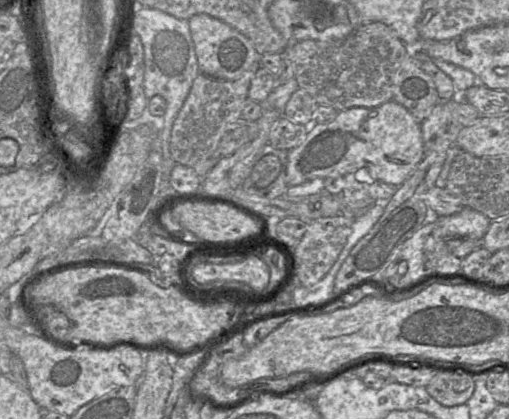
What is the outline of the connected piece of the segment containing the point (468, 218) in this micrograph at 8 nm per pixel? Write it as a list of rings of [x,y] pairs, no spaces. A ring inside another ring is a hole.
[[[464,207],[456,214],[437,218],[436,224],[441,228],[441,238],[468,238],[479,241],[481,246],[491,221],[483,213]]]

